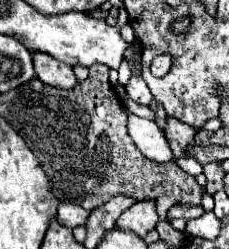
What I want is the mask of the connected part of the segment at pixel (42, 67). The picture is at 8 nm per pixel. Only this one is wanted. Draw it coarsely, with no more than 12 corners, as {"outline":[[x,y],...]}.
{"outline":[[33,53],[37,77],[51,87],[77,83],[71,65]]}

